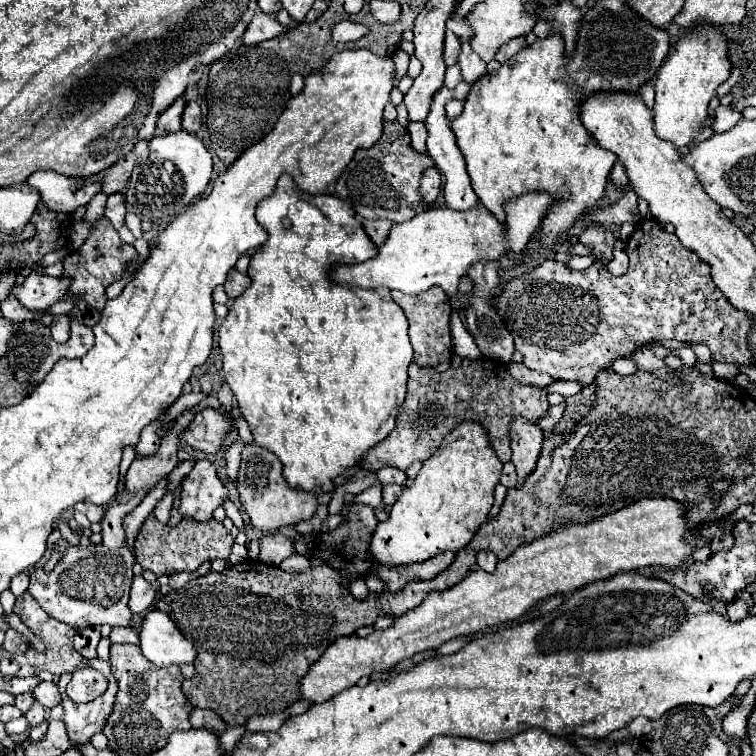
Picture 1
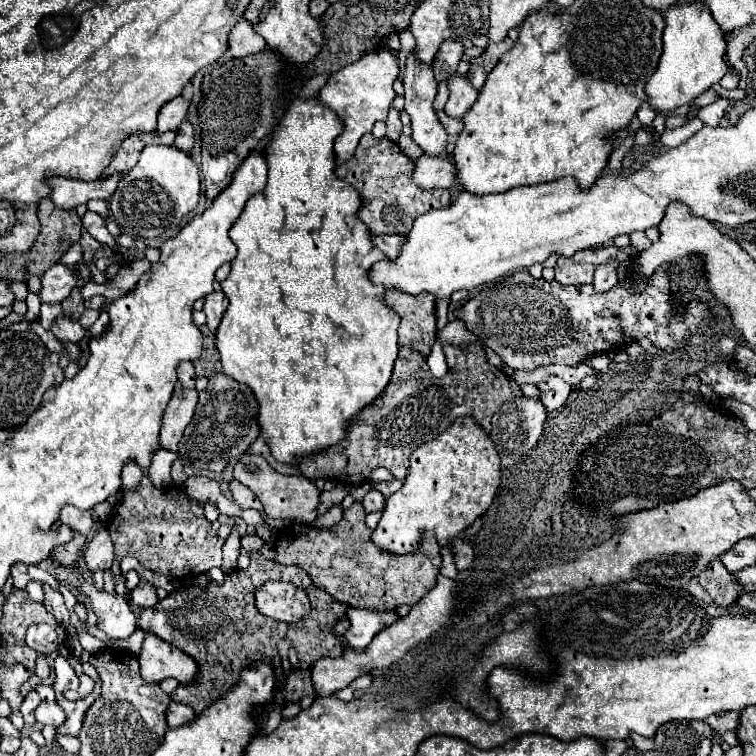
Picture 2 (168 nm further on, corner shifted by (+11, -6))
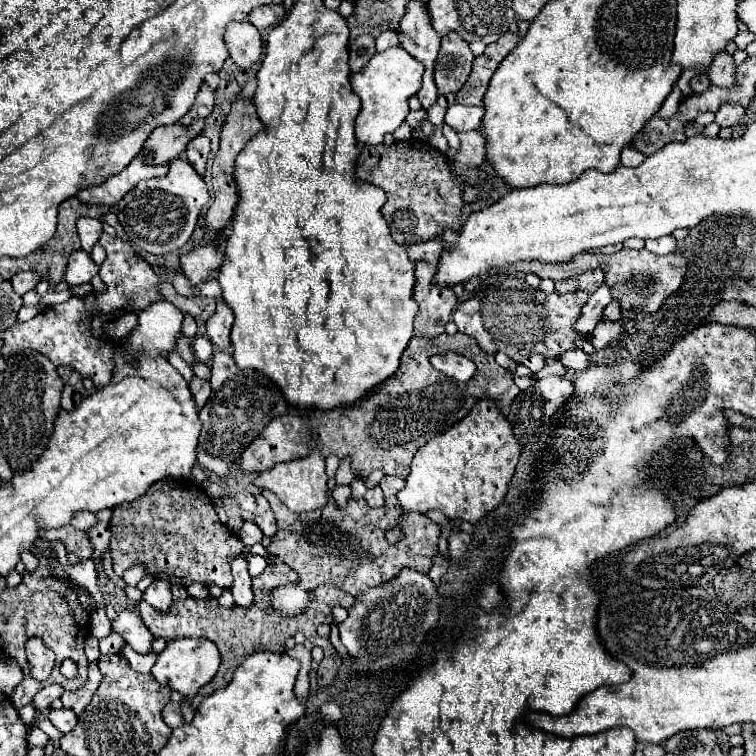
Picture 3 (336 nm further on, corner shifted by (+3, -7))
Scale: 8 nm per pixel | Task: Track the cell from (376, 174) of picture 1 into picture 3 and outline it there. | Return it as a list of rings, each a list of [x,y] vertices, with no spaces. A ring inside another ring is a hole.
[[[410,138],[406,142],[394,142],[392,146],[364,146],[358,158],[356,176],[386,190],[388,200],[382,206],[382,216],[388,222],[394,242],[410,246],[440,238],[446,228],[460,232],[460,216],[464,204],[462,188],[448,172],[446,156],[440,150],[432,148],[428,142]]]

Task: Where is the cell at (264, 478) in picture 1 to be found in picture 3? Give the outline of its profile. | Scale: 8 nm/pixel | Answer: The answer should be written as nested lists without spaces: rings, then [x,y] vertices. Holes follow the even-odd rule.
[[[312,450],[308,456],[292,460],[292,462],[282,462],[276,464],[270,470],[264,470],[256,484],[264,490],[274,492],[292,512],[308,512],[308,510],[316,510],[322,508],[328,502],[328,486],[326,486],[326,466],[324,466],[324,456],[320,454],[320,450]]]

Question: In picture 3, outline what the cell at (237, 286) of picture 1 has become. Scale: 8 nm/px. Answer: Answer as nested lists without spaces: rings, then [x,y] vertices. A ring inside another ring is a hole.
[[[218,300],[214,316],[206,322],[208,340],[216,348],[222,348],[222,350],[230,348],[230,328],[232,328],[232,322],[234,322],[234,314],[232,314],[230,306],[226,306],[224,300]]]

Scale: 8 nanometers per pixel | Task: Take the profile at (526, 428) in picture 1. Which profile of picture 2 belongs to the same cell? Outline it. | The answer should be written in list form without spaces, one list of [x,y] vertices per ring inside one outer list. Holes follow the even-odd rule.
[[[514,399],[510,403],[504,403],[492,417],[492,431],[490,431],[490,439],[502,459],[502,469],[512,467],[514,463],[520,463],[520,459],[524,459],[528,455],[528,451],[532,451],[542,435],[542,423],[546,419],[546,411],[540,399]]]

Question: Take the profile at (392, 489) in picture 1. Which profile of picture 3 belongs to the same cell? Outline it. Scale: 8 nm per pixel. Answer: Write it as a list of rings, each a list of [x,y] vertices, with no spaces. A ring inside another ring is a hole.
[[[380,486],[368,488],[368,490],[366,490],[366,494],[364,494],[364,500],[366,500],[366,502],[368,502],[368,506],[372,506],[372,508],[384,506],[384,494],[382,494]]]

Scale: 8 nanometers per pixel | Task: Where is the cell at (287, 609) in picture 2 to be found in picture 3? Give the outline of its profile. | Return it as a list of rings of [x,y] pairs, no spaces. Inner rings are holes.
[[[262,490],[262,494],[270,502],[278,522],[278,530],[266,552],[286,562],[300,578],[300,584],[274,590],[272,604],[280,616],[298,614],[310,600],[308,592],[326,582],[358,596],[370,586],[392,580],[404,566],[428,574],[432,558],[438,552],[440,528],[420,512],[404,512],[400,506],[370,508],[364,498],[350,498],[344,508],[338,508],[332,492],[328,492],[328,504],[324,508],[296,514],[290,512],[270,490]],[[390,530],[400,530],[402,540],[396,544],[388,542],[386,534]]]

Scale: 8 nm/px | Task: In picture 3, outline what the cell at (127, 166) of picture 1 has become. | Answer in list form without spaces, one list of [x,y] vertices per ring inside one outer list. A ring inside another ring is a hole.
[[[192,120],[190,126],[182,126],[180,122],[170,124],[170,126],[160,126],[156,128],[156,132],[152,132],[152,136],[146,140],[146,148],[152,148],[152,152],[156,152],[156,162],[164,164],[168,160],[174,160],[178,156],[184,154],[188,142],[196,136],[200,136],[202,128],[204,128],[206,120]]]

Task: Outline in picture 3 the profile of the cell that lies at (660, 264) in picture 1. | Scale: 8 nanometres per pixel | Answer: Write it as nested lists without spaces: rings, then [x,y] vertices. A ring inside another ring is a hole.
[[[508,276],[464,300],[454,312],[454,324],[458,326],[458,332],[476,338],[486,352],[504,352],[514,362],[520,362],[532,352],[542,354],[544,358],[558,358],[562,352],[576,348],[574,340],[580,336],[572,332],[572,324],[576,324],[588,296],[588,292],[544,294],[538,288],[528,286],[522,278]]]

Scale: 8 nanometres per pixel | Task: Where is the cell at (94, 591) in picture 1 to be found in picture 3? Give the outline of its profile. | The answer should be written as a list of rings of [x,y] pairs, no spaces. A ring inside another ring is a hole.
[[[120,610],[118,618],[114,620],[114,630],[122,634],[126,644],[134,648],[138,654],[150,654],[152,652],[152,632],[144,626],[138,612]]]

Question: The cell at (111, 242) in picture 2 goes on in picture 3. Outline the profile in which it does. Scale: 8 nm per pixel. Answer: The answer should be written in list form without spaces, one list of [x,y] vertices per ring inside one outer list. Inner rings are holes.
[[[78,218],[76,228],[78,228],[78,238],[82,248],[86,252],[92,252],[92,246],[98,242],[102,234],[102,222],[96,218]]]

